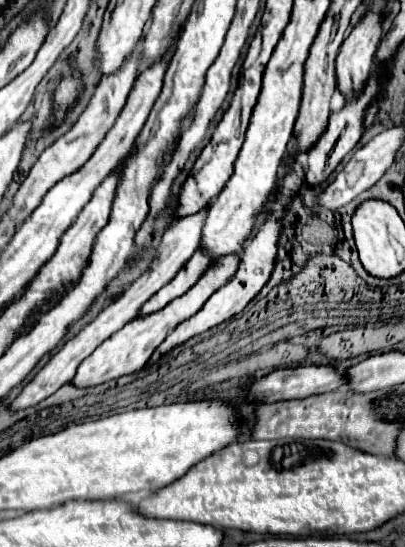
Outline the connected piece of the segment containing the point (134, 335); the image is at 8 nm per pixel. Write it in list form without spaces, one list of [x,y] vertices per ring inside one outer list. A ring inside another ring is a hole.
[[[227,257],[221,259],[215,267],[211,267],[211,271],[205,271],[203,277],[197,281],[195,287],[191,287],[191,291],[187,291],[185,295],[181,295],[179,299],[173,299],[167,307],[163,307],[161,311],[147,315],[147,317],[139,317],[129,321],[123,329],[119,329],[115,335],[111,335],[109,339],[105,339],[87,359],[83,359],[83,363],[77,367],[75,377],[71,379],[73,387],[95,387],[113,379],[119,379],[123,375],[135,373],[139,371],[151,357],[151,353],[163,343],[163,339],[187,317],[195,315],[199,311],[199,307],[203,307],[203,303],[207,301],[209,295],[213,295],[217,291],[217,287],[221,287],[227,279],[231,279],[231,275],[235,275],[239,265],[239,257]]]

